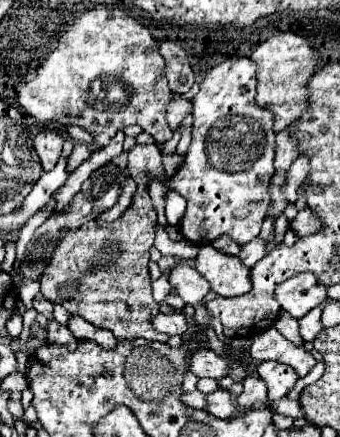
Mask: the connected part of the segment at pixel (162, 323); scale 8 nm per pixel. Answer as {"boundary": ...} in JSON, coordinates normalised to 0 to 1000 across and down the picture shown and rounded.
{"boundary":[[[471,716],[465,725],[453,725],[453,748],[459,757],[506,771],[506,767],[541,767],[553,753],[553,739],[547,739],[541,716],[500,716],[500,721]]]}

